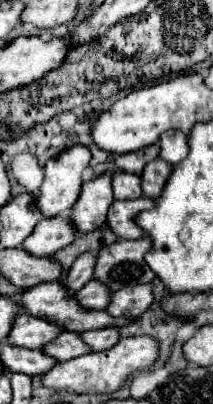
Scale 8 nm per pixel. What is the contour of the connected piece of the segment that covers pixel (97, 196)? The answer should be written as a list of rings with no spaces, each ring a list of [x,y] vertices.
[[[101,175],[83,185],[77,203],[73,205],[69,219],[77,233],[89,233],[105,223],[105,213],[113,203],[113,191],[109,175]]]

